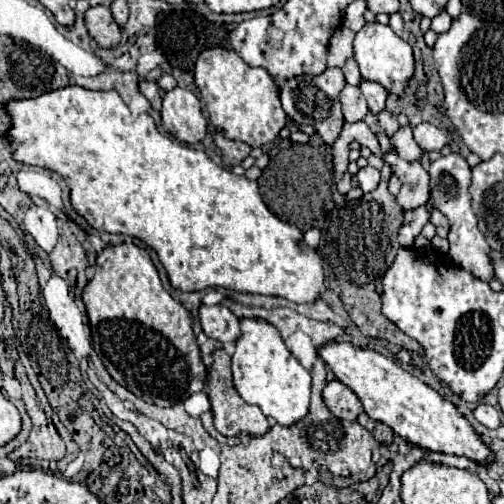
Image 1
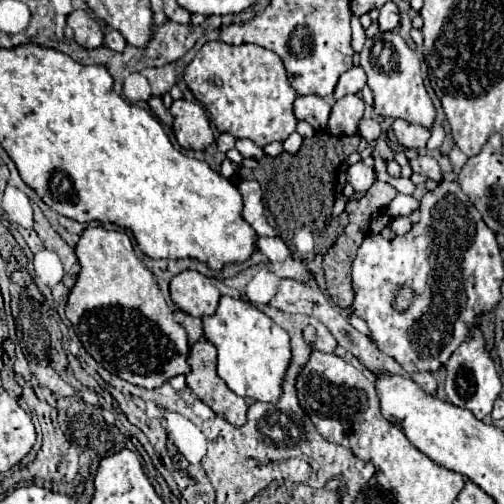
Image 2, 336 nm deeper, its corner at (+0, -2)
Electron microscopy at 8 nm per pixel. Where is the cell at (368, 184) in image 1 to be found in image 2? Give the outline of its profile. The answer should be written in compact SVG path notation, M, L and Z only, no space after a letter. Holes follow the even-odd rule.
M356 162L346 170L346 180L354 188L354 192L366 192L374 184L376 174L372 168L364 166L362 162Z

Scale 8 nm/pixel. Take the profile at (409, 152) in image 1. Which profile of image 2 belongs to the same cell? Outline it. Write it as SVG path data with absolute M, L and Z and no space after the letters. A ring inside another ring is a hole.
M422 154L422 156L418 156L416 160L410 160L410 166L412 166L414 172L424 174L426 178L430 178L430 180L434 180L434 182L438 182L438 184L442 182L442 170L440 170L438 162L436 162L432 156Z

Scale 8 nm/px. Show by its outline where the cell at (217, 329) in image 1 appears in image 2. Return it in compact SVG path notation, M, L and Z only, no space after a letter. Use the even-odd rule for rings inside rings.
M184 270L170 280L170 298L186 314L202 318L216 312L220 290L208 276L196 270Z

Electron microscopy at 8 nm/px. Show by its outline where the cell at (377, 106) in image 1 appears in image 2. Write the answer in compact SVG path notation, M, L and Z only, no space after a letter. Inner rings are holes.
M364 118L360 124L358 124L358 134L362 136L362 138L366 138L368 142L374 142L380 134L382 134L382 128L380 128L380 124L378 124L378 120L374 120L374 118Z

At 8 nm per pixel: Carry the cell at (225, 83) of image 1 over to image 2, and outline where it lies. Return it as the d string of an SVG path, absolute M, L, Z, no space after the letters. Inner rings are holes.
M220 40L206 42L196 52L194 60L186 66L184 82L192 90L194 98L208 110L218 132L230 132L236 138L250 138L260 148L264 148L266 144L270 144L274 140L284 142L296 130L298 120L294 118L294 112L292 112L296 92L292 90L292 86L286 78L284 64L280 62L280 58L272 50L266 50L266 48L256 46L256 44L232 46L232 44L226 44Z

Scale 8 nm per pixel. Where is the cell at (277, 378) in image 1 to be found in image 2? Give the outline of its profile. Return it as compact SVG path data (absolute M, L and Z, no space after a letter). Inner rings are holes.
M222 296L216 314L202 318L202 326L204 338L210 340L218 350L218 376L232 392L260 402L276 402L280 398L282 378L288 370L292 352L288 334L276 326L272 318L250 302Z

